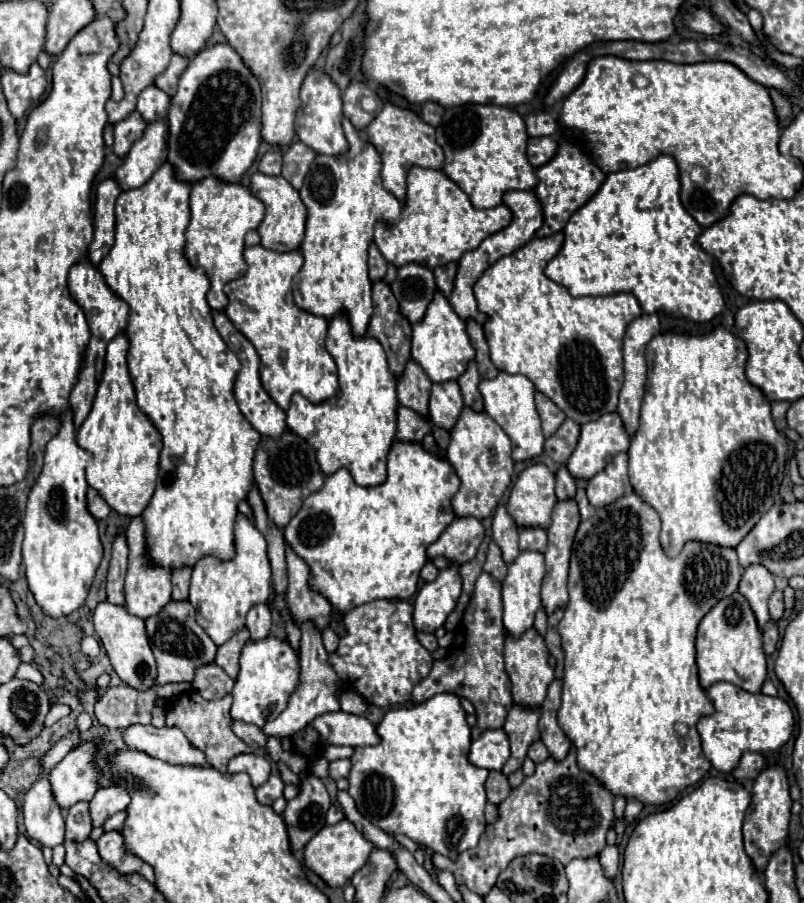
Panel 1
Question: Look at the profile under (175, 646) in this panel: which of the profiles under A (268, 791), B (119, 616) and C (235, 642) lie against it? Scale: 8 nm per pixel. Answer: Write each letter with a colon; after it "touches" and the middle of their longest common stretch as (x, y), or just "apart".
A: apart
B: touches (152, 652)
C: touches (215, 654)

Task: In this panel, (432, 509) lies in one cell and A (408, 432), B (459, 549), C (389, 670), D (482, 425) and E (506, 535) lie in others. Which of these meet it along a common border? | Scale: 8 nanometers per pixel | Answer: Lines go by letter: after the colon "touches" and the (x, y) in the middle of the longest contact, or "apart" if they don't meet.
A: touches (407, 441)
B: touches (436, 539)
C: touches (375, 600)
D: touches (459, 485)
E: apart

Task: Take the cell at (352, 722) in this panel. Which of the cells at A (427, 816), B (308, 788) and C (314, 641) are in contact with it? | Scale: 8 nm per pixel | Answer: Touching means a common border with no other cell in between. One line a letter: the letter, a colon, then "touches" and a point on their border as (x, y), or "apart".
A: touches (372, 745)
B: apart
C: touches (324, 713)

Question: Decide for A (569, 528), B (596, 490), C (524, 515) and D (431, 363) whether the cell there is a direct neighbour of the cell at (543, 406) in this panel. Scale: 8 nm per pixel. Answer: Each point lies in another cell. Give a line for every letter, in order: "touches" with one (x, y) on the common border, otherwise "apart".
A: apart
B: apart
C: apart
D: apart

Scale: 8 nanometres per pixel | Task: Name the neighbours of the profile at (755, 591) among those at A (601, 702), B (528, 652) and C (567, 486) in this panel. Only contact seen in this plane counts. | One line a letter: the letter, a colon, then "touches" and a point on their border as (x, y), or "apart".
A: touches (740, 579)
B: apart
C: apart

